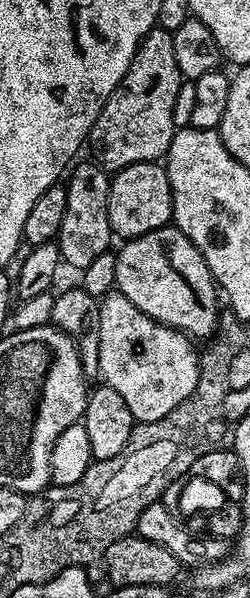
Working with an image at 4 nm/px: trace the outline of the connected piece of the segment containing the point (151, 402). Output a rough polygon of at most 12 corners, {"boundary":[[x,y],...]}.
{"boundary":[[113,291],[100,301],[100,377],[133,422],[195,391],[193,338]]}

